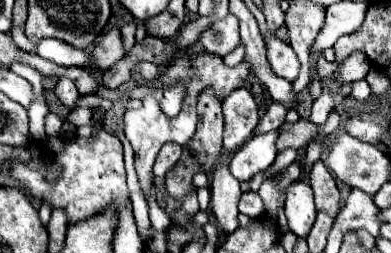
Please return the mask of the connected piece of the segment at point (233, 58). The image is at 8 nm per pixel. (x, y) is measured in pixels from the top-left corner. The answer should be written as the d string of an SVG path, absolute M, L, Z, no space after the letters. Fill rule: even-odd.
M240 42L238 47L231 53L227 54L225 57L223 57L223 62L225 65L229 67L236 66L237 64L241 63L244 58L244 46Z

